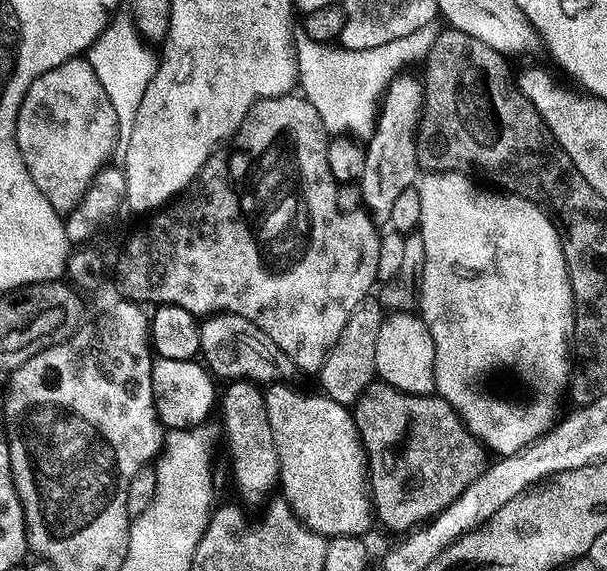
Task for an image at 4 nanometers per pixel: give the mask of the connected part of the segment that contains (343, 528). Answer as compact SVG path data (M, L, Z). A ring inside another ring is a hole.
M271 382L265 388L265 406L269 410L269 426L273 426L273 442L279 459L282 499L293 509L296 518L324 538L363 536L366 528L373 524L373 509L363 443L359 441L352 409L346 404L333 402L325 395L298 392L289 385L287 382Z

